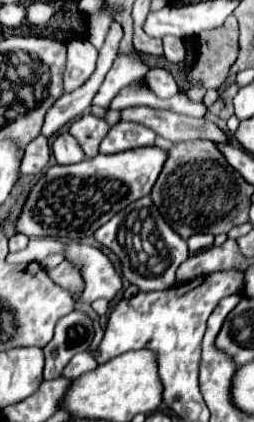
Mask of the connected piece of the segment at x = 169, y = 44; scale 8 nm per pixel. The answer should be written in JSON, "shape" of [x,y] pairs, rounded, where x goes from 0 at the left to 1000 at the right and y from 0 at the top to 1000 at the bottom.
{"shape":[[[650,83],[642,88],[642,116],[650,116],[657,145],[673,145],[673,149],[713,149],[728,140],[728,111],[720,111],[720,97],[705,88]]]}

